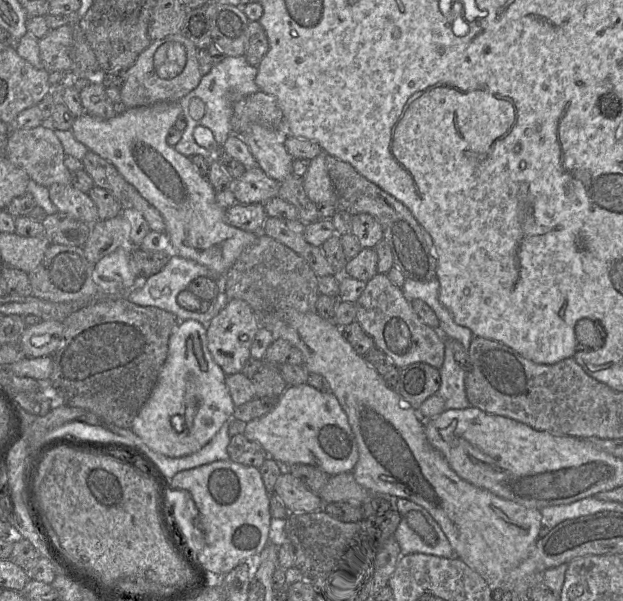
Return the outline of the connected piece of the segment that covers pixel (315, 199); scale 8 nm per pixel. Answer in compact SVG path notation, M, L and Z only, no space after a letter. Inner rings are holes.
M321 153L312 159L301 179L308 198L314 204L329 203L337 206L337 195L326 167L326 155Z

